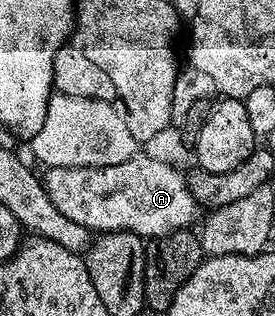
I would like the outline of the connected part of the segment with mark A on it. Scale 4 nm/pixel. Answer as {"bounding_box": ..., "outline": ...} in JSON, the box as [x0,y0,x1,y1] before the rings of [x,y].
{"bounding_box":[41,154,201,238],"outline":[[[137,154],[117,166],[104,168],[48,168],[41,179],[49,202],[65,218],[95,234],[135,232],[144,238],[158,238],[190,229],[191,223],[200,219],[201,205],[191,193],[188,177],[151,156]]]}

